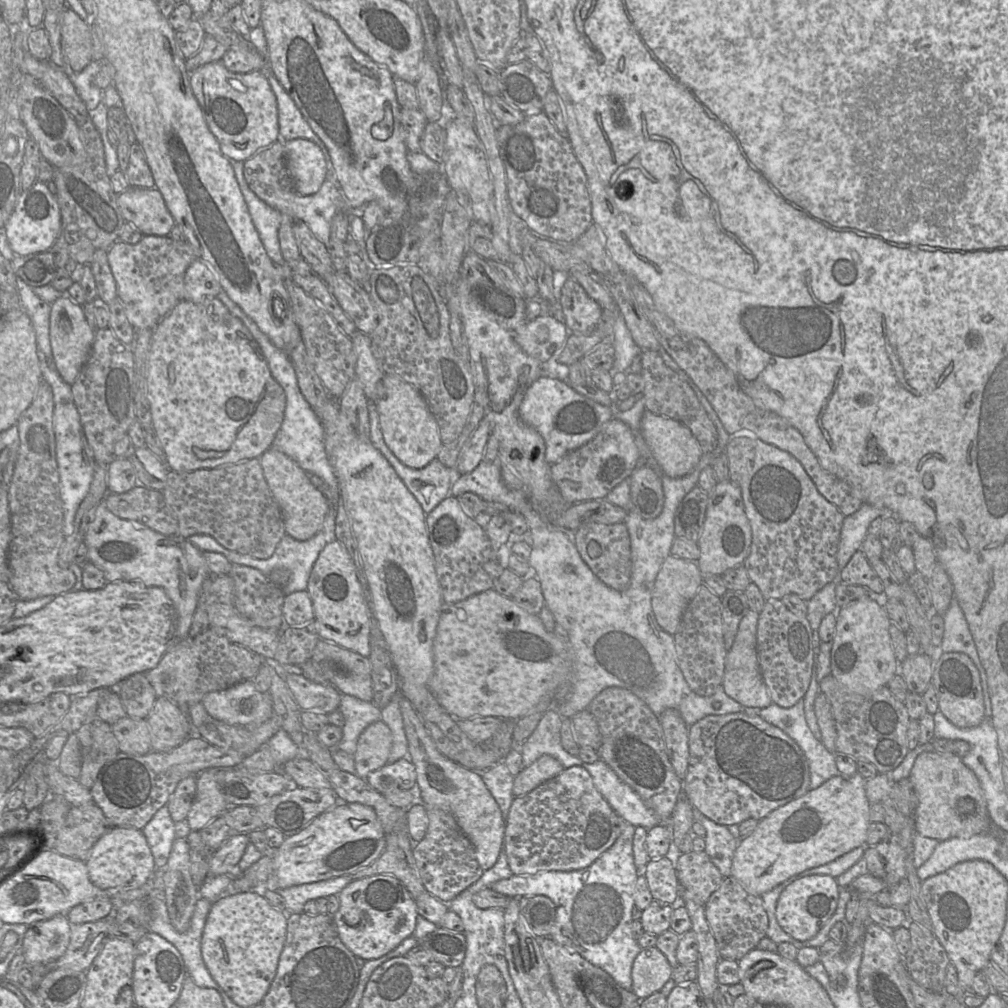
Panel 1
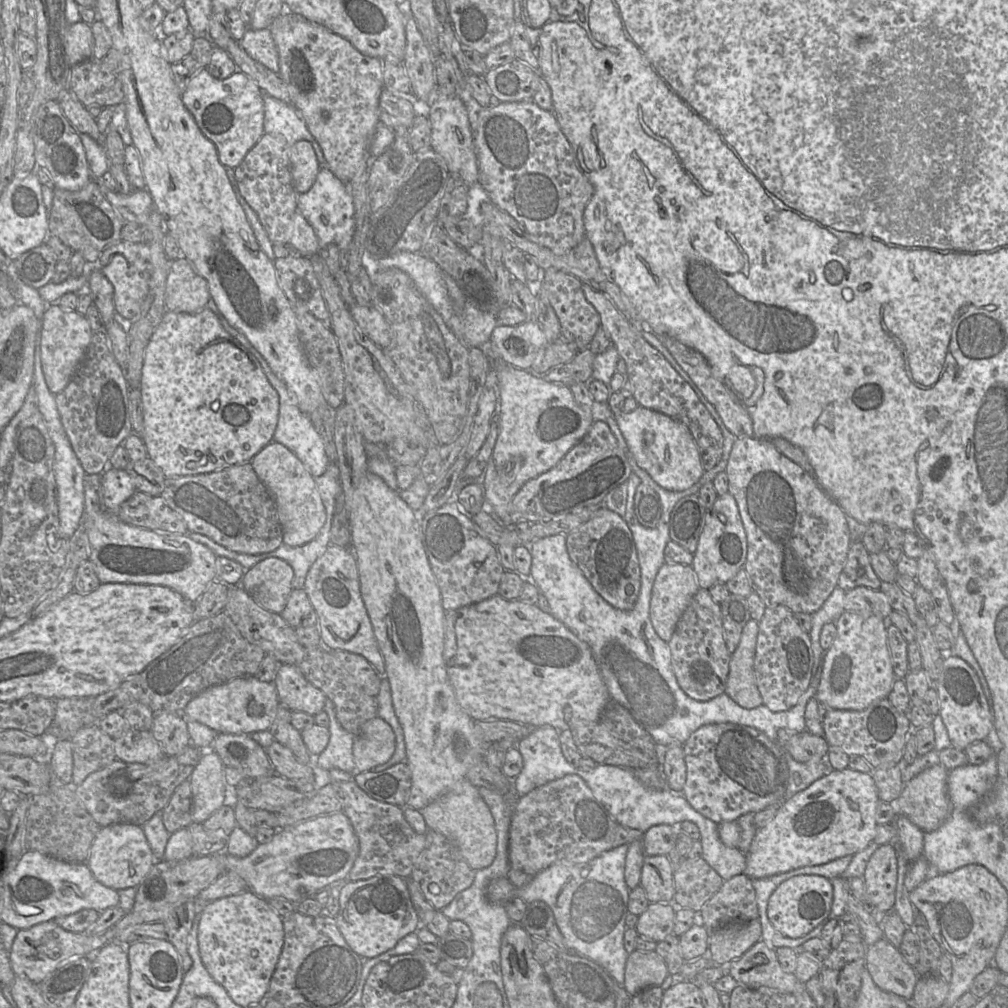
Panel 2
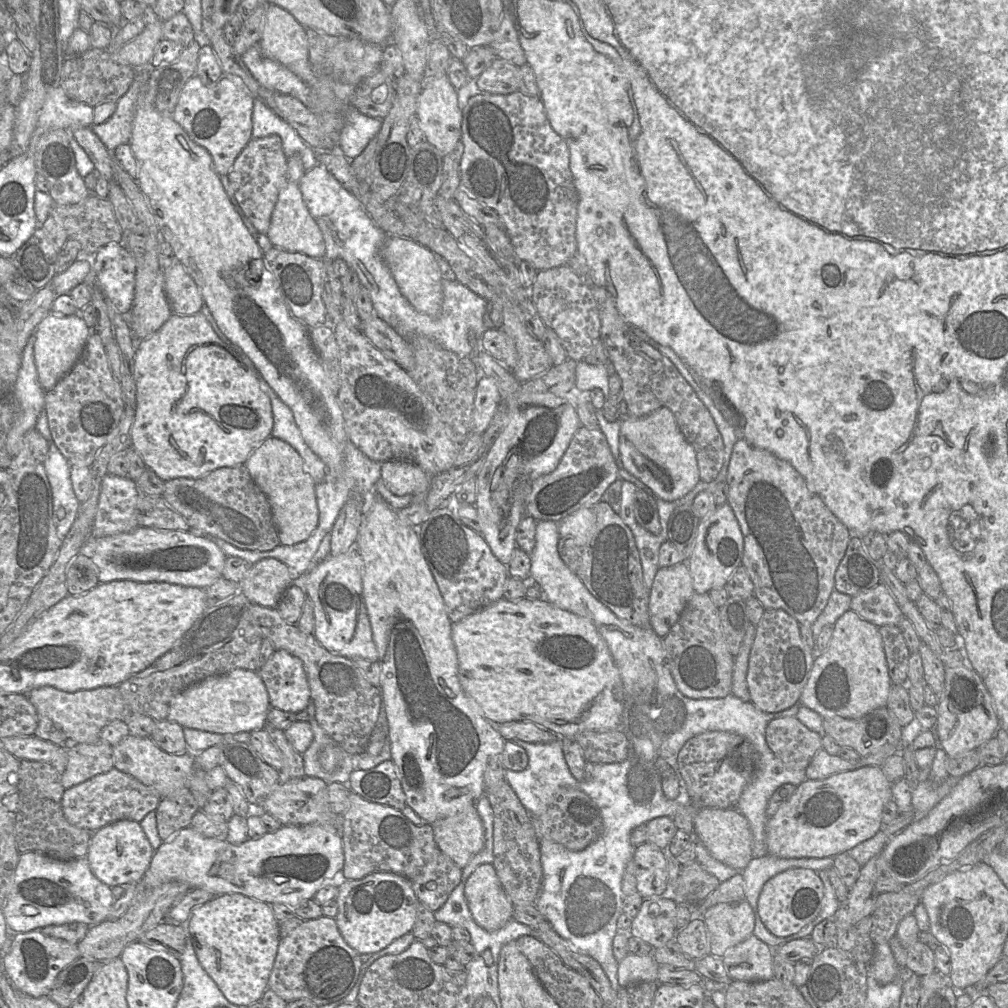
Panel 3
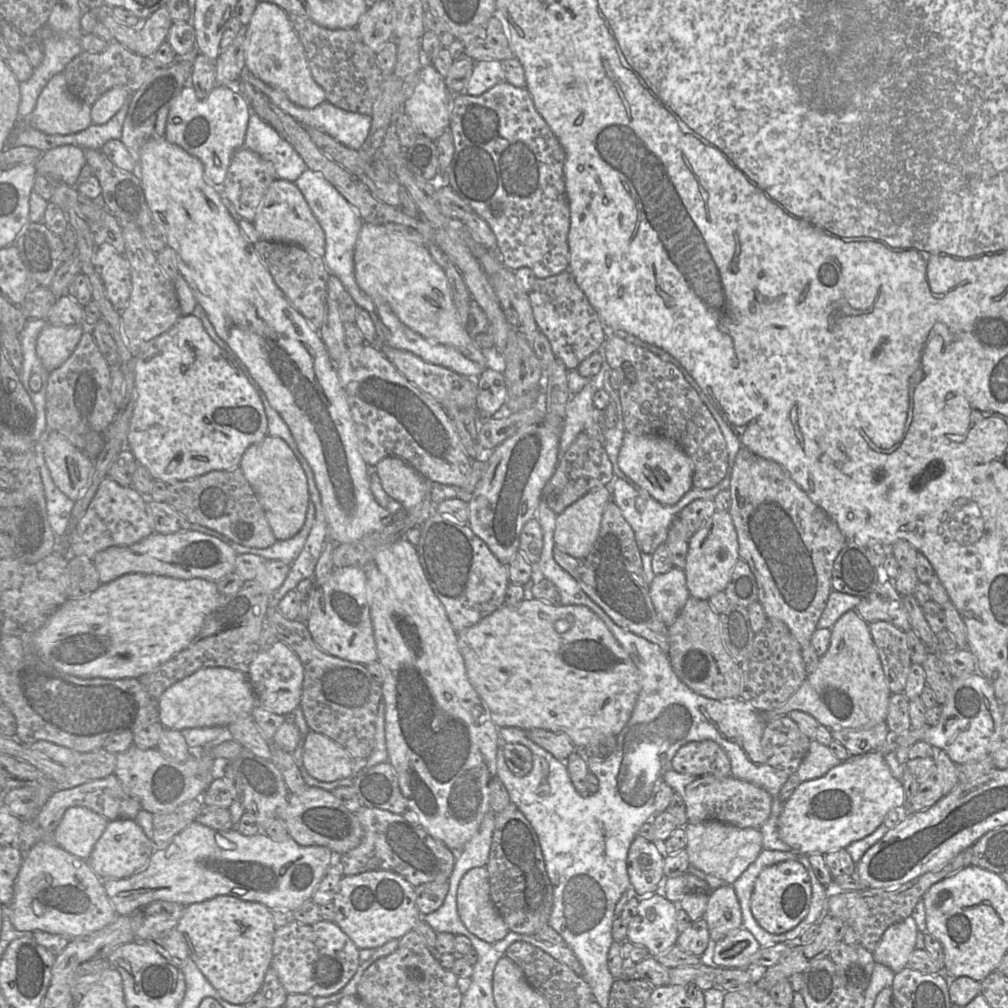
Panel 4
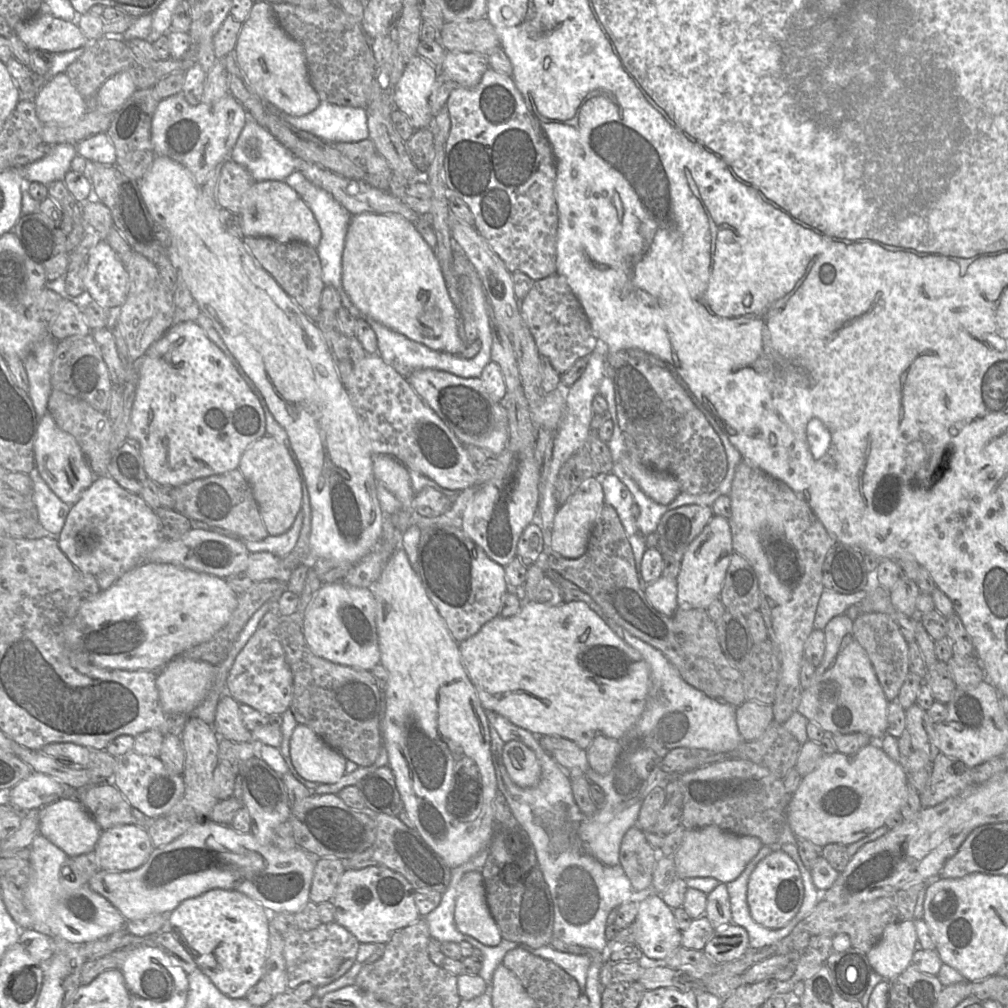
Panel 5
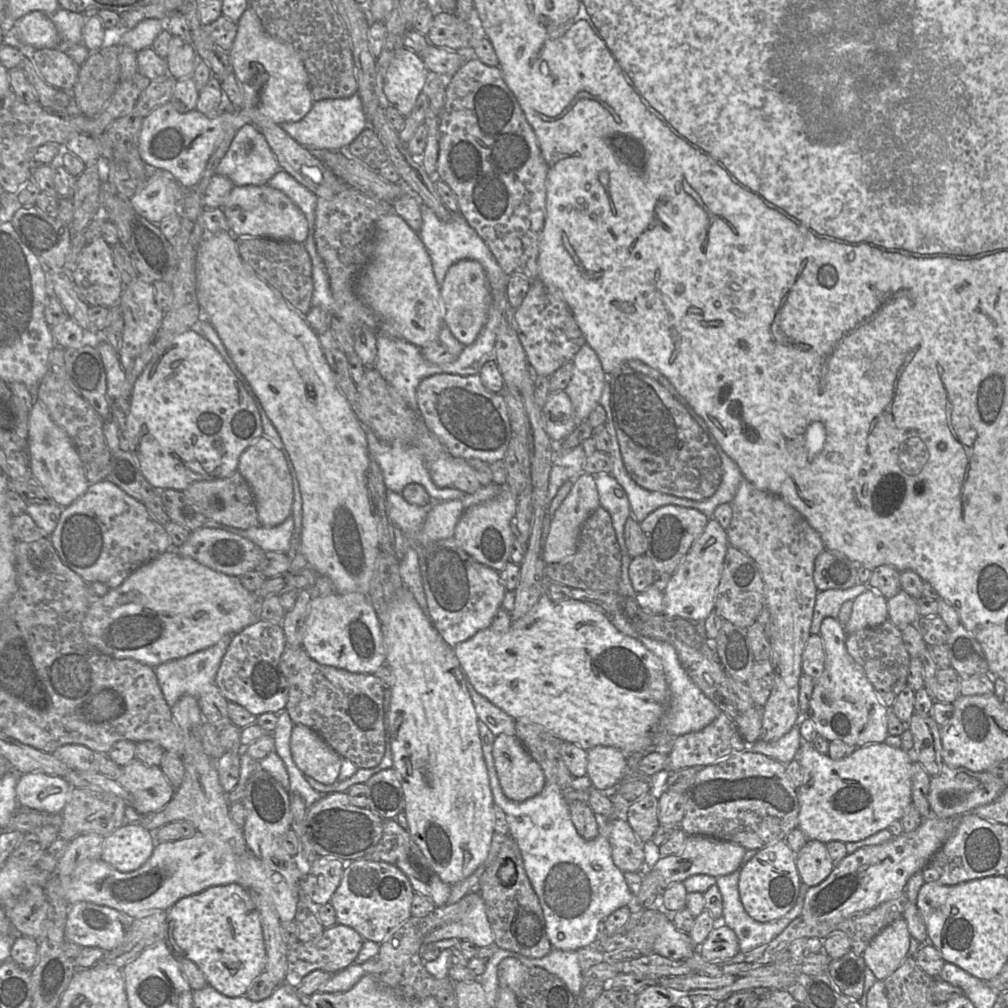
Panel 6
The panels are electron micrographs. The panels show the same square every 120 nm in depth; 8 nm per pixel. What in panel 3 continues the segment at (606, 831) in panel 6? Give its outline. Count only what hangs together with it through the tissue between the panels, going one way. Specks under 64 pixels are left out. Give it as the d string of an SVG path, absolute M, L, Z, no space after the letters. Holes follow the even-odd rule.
M645 842L635 847L632 860L636 866L637 892L644 898L661 896L668 886L667 852Z

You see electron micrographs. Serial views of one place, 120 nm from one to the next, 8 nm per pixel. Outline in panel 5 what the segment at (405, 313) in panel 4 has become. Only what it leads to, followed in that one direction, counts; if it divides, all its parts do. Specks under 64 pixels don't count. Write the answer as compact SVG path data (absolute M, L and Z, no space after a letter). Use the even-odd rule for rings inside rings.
M398 214L354 215L342 255L342 286L354 306L367 318L421 343L430 349L458 354L465 343L459 337L460 312L449 295L439 260L415 224Z

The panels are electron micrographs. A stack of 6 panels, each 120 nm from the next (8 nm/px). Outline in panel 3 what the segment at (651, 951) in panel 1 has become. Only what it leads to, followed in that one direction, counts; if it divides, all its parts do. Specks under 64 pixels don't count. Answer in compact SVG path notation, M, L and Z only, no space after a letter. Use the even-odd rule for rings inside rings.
M629 953L619 963L618 983L627 987L637 982L657 982L659 965L652 954L636 955Z

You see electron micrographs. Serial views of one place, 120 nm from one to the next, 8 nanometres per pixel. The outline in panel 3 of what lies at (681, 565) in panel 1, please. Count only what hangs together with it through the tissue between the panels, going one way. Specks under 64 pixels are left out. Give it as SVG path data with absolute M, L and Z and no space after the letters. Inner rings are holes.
M686 562L659 568L650 589L650 625L663 639L693 595L692 577Z

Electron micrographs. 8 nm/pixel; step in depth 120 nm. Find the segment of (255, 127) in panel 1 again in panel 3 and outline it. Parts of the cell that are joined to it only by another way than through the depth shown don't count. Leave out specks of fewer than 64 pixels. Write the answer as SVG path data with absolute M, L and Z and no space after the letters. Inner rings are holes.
M194 75L184 85L172 118L186 132L189 138L205 148L211 155L213 167L219 176L227 175L236 158L252 140L252 114L255 97L238 77L222 76L213 87L205 86L201 79Z

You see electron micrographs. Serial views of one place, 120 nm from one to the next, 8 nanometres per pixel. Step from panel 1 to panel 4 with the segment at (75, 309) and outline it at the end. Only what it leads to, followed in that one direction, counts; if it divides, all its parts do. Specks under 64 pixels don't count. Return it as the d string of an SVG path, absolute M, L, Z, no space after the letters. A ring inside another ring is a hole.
M49 323L41 330L36 341L36 354L48 373L60 367L69 358L85 330L90 329L84 324L55 326Z

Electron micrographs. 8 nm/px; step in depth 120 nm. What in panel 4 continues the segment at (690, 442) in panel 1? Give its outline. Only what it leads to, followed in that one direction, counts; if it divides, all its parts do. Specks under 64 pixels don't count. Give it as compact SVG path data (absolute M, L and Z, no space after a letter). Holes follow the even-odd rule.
M625 431L617 464L626 476L663 505L674 505L693 487L692 460L677 442L666 437Z

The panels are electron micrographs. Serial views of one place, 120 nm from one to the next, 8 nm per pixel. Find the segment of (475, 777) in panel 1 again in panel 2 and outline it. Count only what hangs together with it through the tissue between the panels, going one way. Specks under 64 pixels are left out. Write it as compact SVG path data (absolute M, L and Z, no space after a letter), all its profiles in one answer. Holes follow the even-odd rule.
M468 779L461 780L451 790L419 810L428 830L444 835L460 851L475 871L492 864L497 852L497 833L494 818L478 788Z

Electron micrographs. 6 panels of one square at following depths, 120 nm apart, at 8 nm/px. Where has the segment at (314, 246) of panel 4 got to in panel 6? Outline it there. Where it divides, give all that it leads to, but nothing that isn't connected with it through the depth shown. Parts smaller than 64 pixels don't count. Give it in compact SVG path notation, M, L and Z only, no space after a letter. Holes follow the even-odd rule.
M264 185L234 186L226 202L219 207L225 213L230 230L241 236L267 237L282 242L304 243L309 235L309 226L303 212L280 190Z

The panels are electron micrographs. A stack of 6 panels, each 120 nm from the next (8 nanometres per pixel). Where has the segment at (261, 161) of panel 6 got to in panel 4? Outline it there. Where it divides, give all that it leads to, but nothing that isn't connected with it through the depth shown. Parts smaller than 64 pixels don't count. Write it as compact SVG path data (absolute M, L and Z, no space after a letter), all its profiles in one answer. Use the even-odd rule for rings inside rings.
M253 111L249 117L243 147L270 161L276 179L295 182L307 169L291 144Z

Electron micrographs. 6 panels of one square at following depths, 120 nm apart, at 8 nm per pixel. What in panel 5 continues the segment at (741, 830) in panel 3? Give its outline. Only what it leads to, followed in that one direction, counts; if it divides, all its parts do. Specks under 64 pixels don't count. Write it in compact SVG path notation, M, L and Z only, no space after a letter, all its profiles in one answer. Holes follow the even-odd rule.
M714 825L685 830L682 844L673 855L677 877L712 877L721 883L731 882L743 872L763 846L755 836L736 835Z

